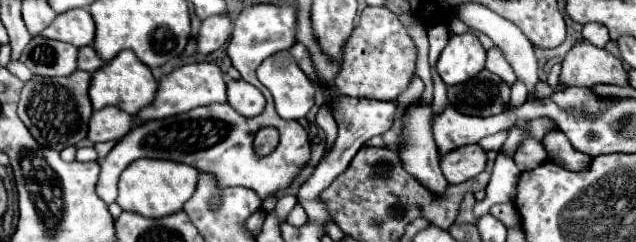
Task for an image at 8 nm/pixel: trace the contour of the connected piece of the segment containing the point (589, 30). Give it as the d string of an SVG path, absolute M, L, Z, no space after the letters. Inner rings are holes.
M584 24L584 30L582 30L582 38L588 40L590 44L598 46L598 48L604 48L606 42L610 40L608 36L608 30L600 24Z

